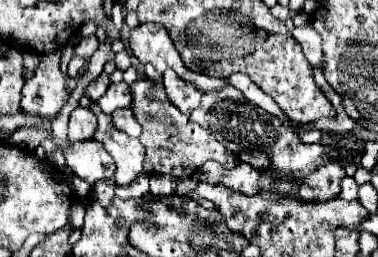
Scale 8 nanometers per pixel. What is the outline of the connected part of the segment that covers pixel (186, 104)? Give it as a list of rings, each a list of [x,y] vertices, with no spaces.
[[[166,69],[166,73],[162,73],[162,83],[166,95],[170,97],[170,103],[178,107],[182,113],[192,113],[200,105],[202,93],[194,85],[182,81],[172,69]]]

